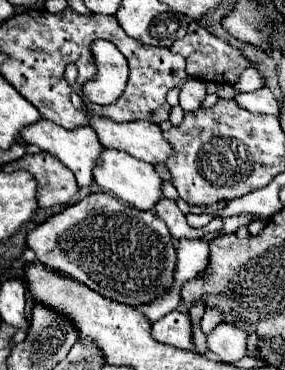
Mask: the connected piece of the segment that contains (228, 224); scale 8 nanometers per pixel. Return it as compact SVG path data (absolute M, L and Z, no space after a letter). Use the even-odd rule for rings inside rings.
M232 216L232 218L224 218L224 226L222 226L222 230L224 230L226 234L236 232L240 226L250 224L250 220L252 220L252 216Z

